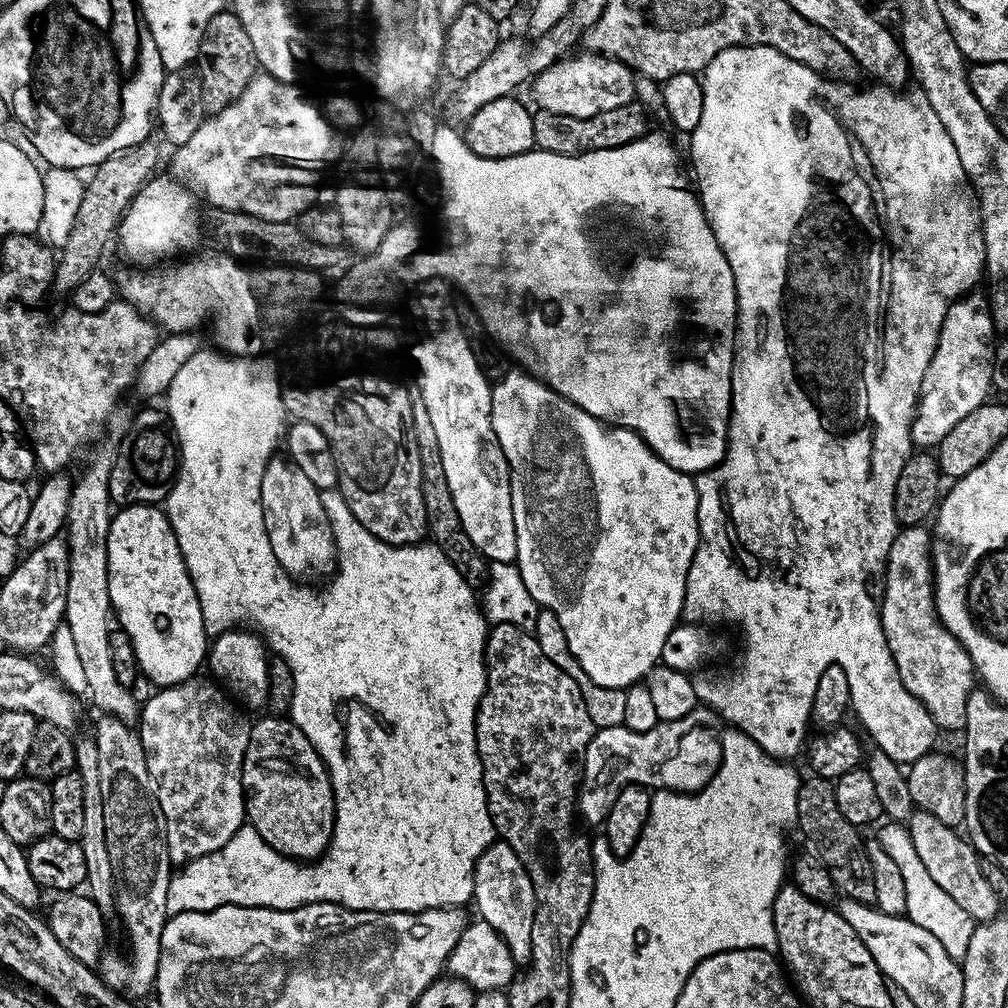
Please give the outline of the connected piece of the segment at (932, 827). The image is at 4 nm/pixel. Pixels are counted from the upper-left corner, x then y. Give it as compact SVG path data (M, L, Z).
M914 811L906 821L906 827L914 842L914 850L918 850L918 858L922 858L922 866L926 866L930 878L934 878L934 882L938 882L938 886L942 886L942 890L946 890L946 894L949 894L966 914L970 914L972 920L984 923L996 919L1002 902L994 894L994 890L990 890L990 882L982 878L981 857L971 843L955 827L940 822L938 818L924 811Z

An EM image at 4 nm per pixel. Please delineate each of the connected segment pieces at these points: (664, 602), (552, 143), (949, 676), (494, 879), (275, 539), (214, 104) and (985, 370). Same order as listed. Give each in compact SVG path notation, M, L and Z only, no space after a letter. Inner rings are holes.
M515 370L508 372L500 381L491 385L492 401L490 402L490 418L494 426L494 434L498 438L498 446L502 446L502 454L508 463L510 474L510 502L514 514L514 534L516 535L516 568L520 571L522 582L534 602L541 609L552 612L562 626L562 634L566 634L568 652L582 670L586 670L590 682L598 682L598 686L607 688L631 688L647 677L651 668L661 663L662 646L666 646L666 638L670 630L681 623L686 594L686 578L690 570L690 562L696 553L700 541L698 530L698 493L696 481L689 473L680 472L670 466L652 451L651 446L637 432L628 428L609 426L596 420L586 410L582 410L574 402L570 402L562 394L558 394L550 385L539 380L531 372Z
M639 102L618 106L618 110L594 114L594 118L570 118L562 114L550 114L550 110L545 108L536 108L532 112L532 121L535 147L542 152L557 152L562 155L617 148L648 135L650 131L650 117L644 105Z
M924 526L901 527L894 542L890 542L882 573L884 597L879 597L878 611L888 649L906 690L926 706L937 729L949 728L959 733L966 722L966 698L970 698L974 687L974 669L964 647L936 616L930 555L934 540L930 532L928 537L926 529Z
M494 842L476 860L476 869L472 875L474 890L472 900L478 911L479 919L484 920L506 942L510 954L517 965L527 965L532 958L532 931L536 913L536 895L534 886L526 874L526 866L518 858L509 844Z
M273 455L262 470L260 497L266 538L270 538L274 558L293 578L327 577L334 568L336 544L332 540L332 530L328 527L320 494L321 489L316 488L287 455Z
M235 11L219 12L206 26L205 36L201 40L198 71L202 78L204 110L208 114L226 110L226 106L233 104L258 74L258 65L254 54L254 45L250 43L250 34L246 34L246 26L242 26Z
M973 290L958 300L946 310L946 318L940 327L940 337L936 343L934 354L930 358L930 366L926 366L926 374L922 378L920 399L916 402L916 412L912 415L912 442L917 449L932 450L940 444L942 438L950 432L957 422L962 422L970 410L982 406L989 399L988 390L992 385L994 327L992 315L989 312L989 297L980 290Z

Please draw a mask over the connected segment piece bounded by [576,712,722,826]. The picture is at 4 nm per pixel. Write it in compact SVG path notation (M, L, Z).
M691 712L681 720L662 720L645 733L636 733L623 726L599 729L584 755L580 787L576 794L579 819L584 819L588 824L603 825L610 814L610 806L614 806L614 798L618 798L620 791L631 784L639 784L649 790L696 790L707 784L720 763L722 745L715 731L712 733L700 728L698 717L696 712Z

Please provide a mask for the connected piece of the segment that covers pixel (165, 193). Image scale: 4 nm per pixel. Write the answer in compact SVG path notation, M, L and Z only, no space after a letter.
M171 175L159 176L145 184L120 221L118 244L120 240L121 250L132 258L156 258L162 254L172 256L183 248L194 247L200 240L202 220L195 215L197 197L179 179Z

